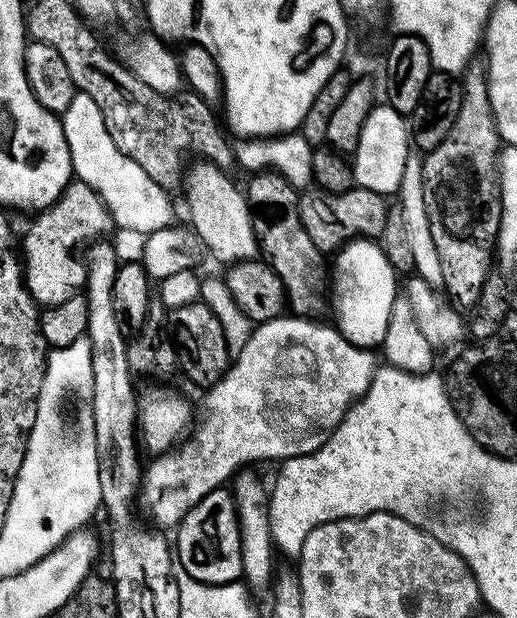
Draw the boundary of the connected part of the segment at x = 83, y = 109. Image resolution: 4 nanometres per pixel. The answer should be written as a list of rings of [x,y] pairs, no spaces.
[[[75,92],[70,106],[64,113],[66,142],[70,148],[70,158],[74,164],[74,177],[91,185],[105,203],[113,224],[122,229],[131,229],[141,235],[167,228],[170,221],[170,201],[167,190],[157,185],[140,164],[128,159],[116,147],[112,135],[106,130],[106,120],[100,107],[86,93]]]

